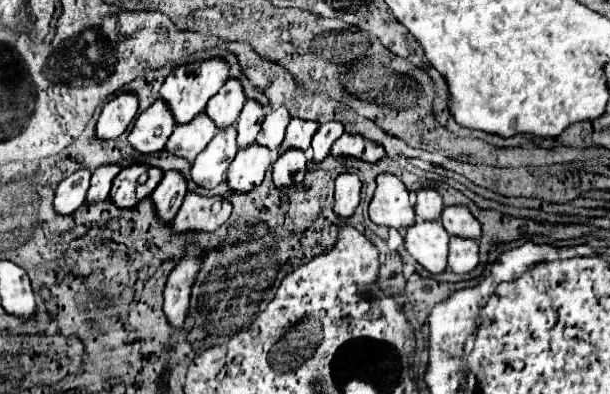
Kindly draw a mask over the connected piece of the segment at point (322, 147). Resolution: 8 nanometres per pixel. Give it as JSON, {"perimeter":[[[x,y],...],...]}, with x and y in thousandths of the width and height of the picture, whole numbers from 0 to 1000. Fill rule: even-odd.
{"perimeter":[[[539,307],[533,317],[523,317],[520,338],[513,343],[513,363],[510,363],[510,378],[513,378],[513,414],[526,414],[539,383],[543,383],[543,368],[562,343],[562,317],[559,312],[549,312],[549,307]]]}

